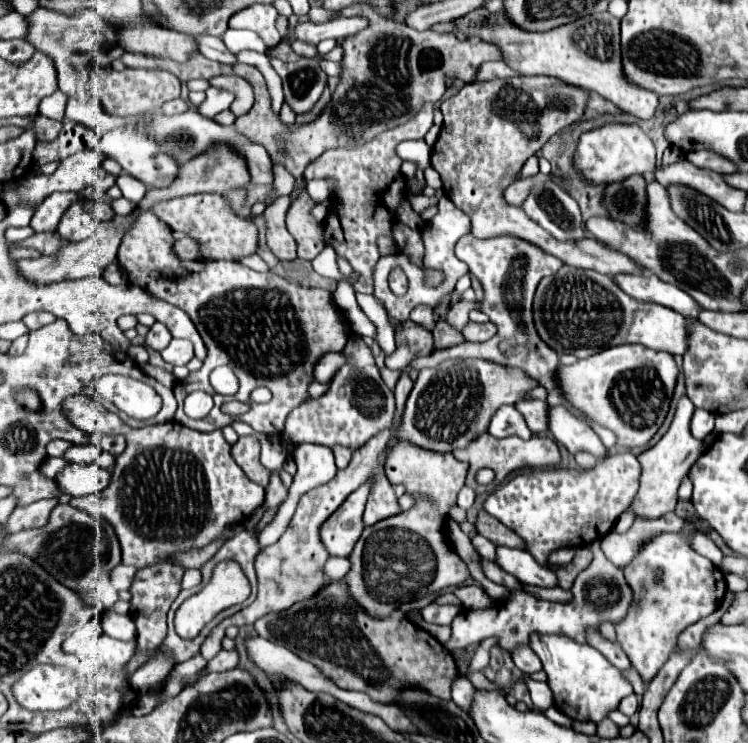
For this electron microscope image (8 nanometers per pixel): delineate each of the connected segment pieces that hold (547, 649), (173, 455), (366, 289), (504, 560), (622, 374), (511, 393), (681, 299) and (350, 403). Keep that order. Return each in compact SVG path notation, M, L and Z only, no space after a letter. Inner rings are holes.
M534 633L534 637L530 637L530 647L544 665L556 709L570 719L598 723L610 711L614 711L626 695L632 693L632 685L624 673L610 665L610 661L606 661L606 657L590 645L578 645L570 641L570 637Z
M168 421L140 429L124 425L122 435L126 437L126 449L116 457L110 485L102 493L76 497L70 505L88 511L92 517L102 515L114 525L122 545L124 565L140 569L146 565L158 565L158 561L170 561L170 553L182 549L202 549L202 545L210 545L210 541L220 541L232 525L246 521L264 503L264 487L252 483L236 465L222 431L200 433L178 421Z
M426 103L420 113L416 113L408 123L380 133L366 145L356 145L354 149L338 149L338 153L322 153L304 171L306 179L336 179L338 201L334 201L334 207L324 221L324 241L326 245L334 247L338 255L344 255L350 261L352 269L360 275L354 285L356 293L372 295L372 275L380 259L376 237L380 233L392 233L392 225L396 223L396 207L406 193L406 179L400 173L402 159L396 155L394 147L404 139L424 139L424 135L432 127L432 111L434 103Z
M498 547L496 563L506 573L514 575L520 583L536 585L536 587L558 587L558 575L548 565L536 563L532 555L524 549Z
M618 345L570 367L558 369L564 397L590 419L610 429L622 447L642 447L662 425L676 385L678 367L670 353L652 351L644 345Z
M454 359L440 363L436 369L422 369L406 399L400 425L392 429L390 443L408 441L438 453L464 449L474 437L488 431L492 415L502 405L520 401L536 385L520 369L508 369L484 359Z
M618 275L614 281L630 297L670 307L688 319L698 319L698 313L702 311L702 307L686 291L664 283L656 275Z
M348 341L344 351L350 359L334 375L332 387L318 399L296 407L286 419L284 439L290 443L316 443L316 445L344 445L358 449L384 429L392 429L396 401L390 387L384 383L370 349L362 341Z

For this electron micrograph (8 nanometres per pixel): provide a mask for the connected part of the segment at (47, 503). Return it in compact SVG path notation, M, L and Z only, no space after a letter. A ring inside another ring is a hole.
M40 499L34 501L26 507L16 507L8 519L6 531L8 533L18 533L22 529L32 529L32 527L42 527L48 523L48 517L52 509L58 505L58 499Z

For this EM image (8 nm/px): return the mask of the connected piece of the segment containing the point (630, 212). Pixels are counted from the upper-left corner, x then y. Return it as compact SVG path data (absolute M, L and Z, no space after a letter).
M632 175L624 181L606 185L602 193L602 205L614 221L642 231L646 225L646 181L642 175Z

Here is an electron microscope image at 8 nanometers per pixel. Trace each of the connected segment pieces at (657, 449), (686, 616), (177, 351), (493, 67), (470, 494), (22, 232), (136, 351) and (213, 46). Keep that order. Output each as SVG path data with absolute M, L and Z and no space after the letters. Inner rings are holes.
M682 397L676 405L676 415L670 429L662 435L662 439L652 449L638 455L638 461L642 465L642 475L640 475L640 491L632 501L632 509L636 517L660 517L668 511L674 511L678 501L676 493L682 483L682 477L686 477L688 469L696 463L696 459L702 455L704 449L704 443L698 441L690 431L692 413L694 413L692 401Z
M686 523L682 533L662 533L650 537L642 543L634 561L622 569L634 599L626 617L616 623L616 637L644 683L648 683L668 661L678 635L688 625L714 613L726 593L726 581L720 569L692 549L692 531L696 531L696 527Z
M172 339L160 355L170 365L186 365L194 357L194 349L192 343L186 339Z
M490 61L484 63L482 69L478 71L478 81L490 81L490 79L506 79L506 77L522 77L522 73L518 73L516 69L508 69L508 65L504 61Z
M462 487L462 491L458 493L458 505L468 511L474 505L474 491L470 487Z
M10 227L6 229L6 241L8 243L18 243L18 241L24 241L26 237L34 235L34 231L30 227Z
M131 345L128 355L137 363L142 364L149 361L149 353L142 345Z
M202 35L202 37L196 37L196 41L198 41L198 47L200 47L200 53L206 59L212 59L212 61L218 61L218 63L224 63L224 65L236 65L238 63L236 55L226 49L222 39Z

